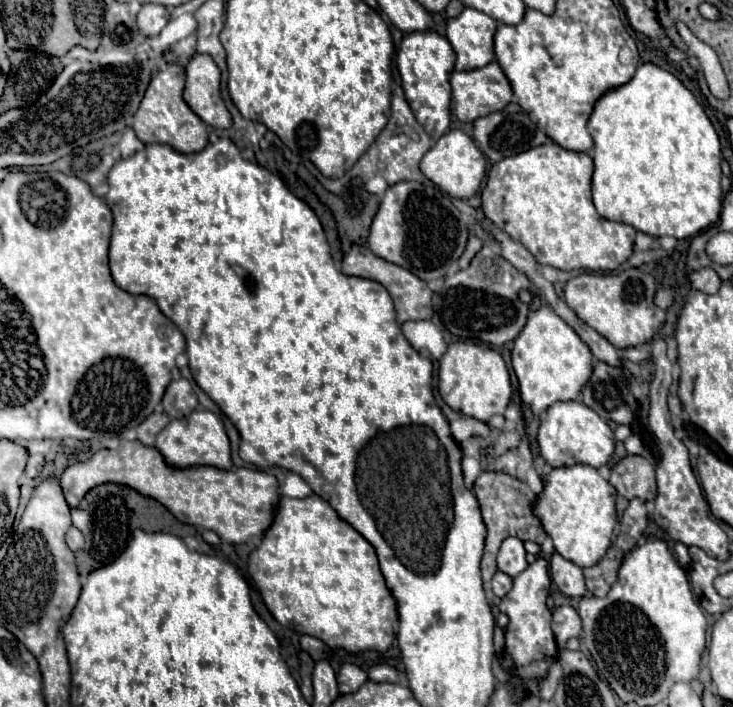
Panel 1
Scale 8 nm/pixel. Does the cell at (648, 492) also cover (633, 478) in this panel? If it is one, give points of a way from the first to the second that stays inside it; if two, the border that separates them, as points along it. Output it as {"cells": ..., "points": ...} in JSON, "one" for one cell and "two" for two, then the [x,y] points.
{"cells":"one","points":[[642,483]]}

